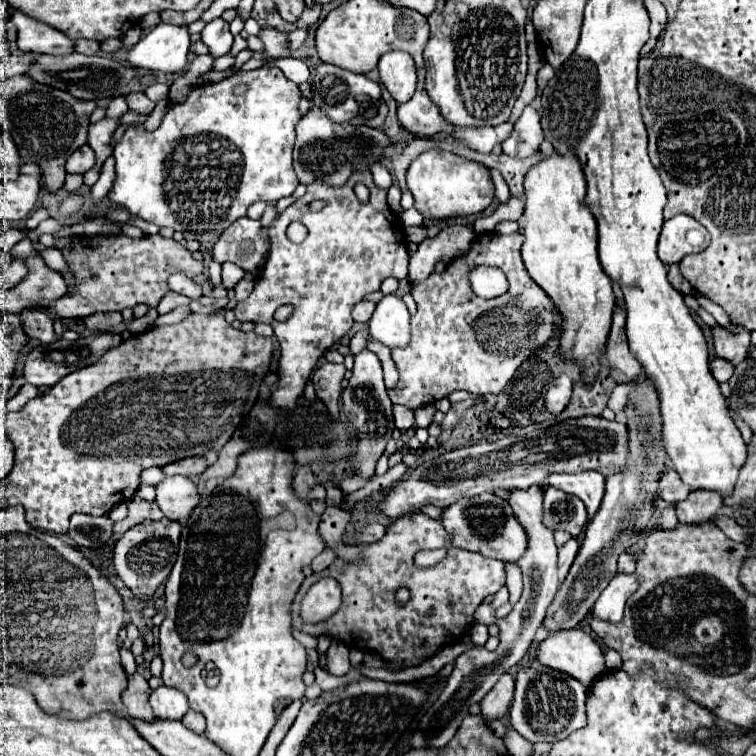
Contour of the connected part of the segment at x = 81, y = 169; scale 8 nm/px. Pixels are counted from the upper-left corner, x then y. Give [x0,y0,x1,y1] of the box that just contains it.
[67,144,95,174]

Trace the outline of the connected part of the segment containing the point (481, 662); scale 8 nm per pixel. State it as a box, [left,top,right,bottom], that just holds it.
[409,488,559,748]

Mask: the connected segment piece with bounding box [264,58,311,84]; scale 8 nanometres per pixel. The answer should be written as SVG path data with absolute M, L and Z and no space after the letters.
M283 58L283 60L265 60L264 66L268 67L277 67L283 70L283 74L289 78L289 80L293 80L295 84L303 84L305 80L309 80L309 76L311 76L311 72L309 72L309 68L305 66L305 62L303 60L299 60L299 58Z

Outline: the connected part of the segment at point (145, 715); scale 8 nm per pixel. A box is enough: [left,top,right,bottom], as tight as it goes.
[123,672,155,720]

